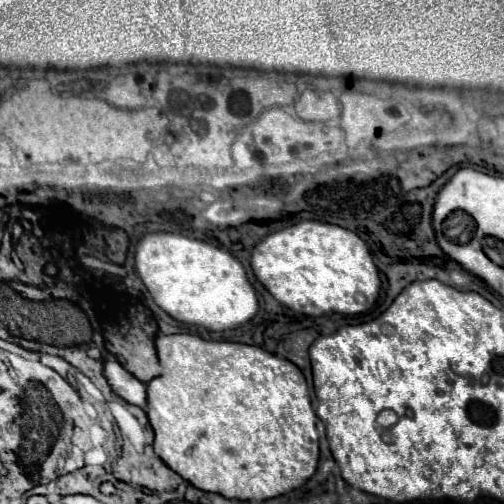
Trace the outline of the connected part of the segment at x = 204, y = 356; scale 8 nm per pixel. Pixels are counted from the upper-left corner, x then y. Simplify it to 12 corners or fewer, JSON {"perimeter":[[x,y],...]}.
{"perimeter":[[155,337],[153,451],[197,489],[265,501],[319,463],[297,365]]}

